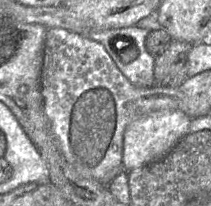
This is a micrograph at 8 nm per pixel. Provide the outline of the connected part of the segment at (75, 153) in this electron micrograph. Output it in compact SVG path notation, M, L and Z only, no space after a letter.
M57 27L48 28L46 33L41 92L45 113L65 158L79 174L103 185L109 185L121 171L125 171L122 166L124 131L131 122L153 111L187 112L186 96L179 87L137 87L122 74L101 43Z

